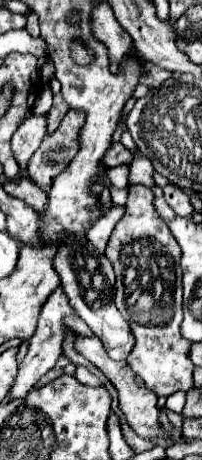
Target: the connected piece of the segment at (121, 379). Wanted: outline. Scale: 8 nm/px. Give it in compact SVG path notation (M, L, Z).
M78 337L76 341L76 351L82 353L90 363L94 363L118 389L120 395L120 409L124 411L128 423L132 425L132 429L144 437L144 439L170 439L170 435L164 431L162 423L160 423L160 411L158 411L158 397L154 395L154 391L146 389L146 385L142 383L142 379L138 379L138 375L134 375L134 371L130 371L126 361L112 361L104 349L104 345L100 343L98 337Z

